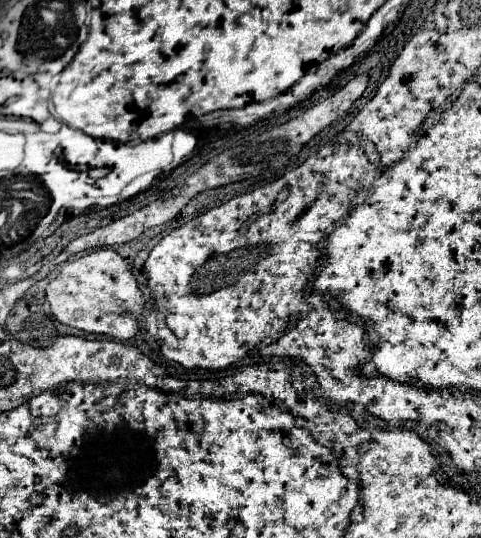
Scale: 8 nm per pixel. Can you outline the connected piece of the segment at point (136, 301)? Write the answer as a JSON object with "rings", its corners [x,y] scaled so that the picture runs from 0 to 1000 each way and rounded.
{"rings":[[[206,463],[164,481],[139,485],[123,511],[98,530],[98,559],[106,582],[143,608],[177,619],[214,619],[235,630],[264,634],[285,619],[285,597],[297,582],[297,545],[264,485],[235,463]]]}

